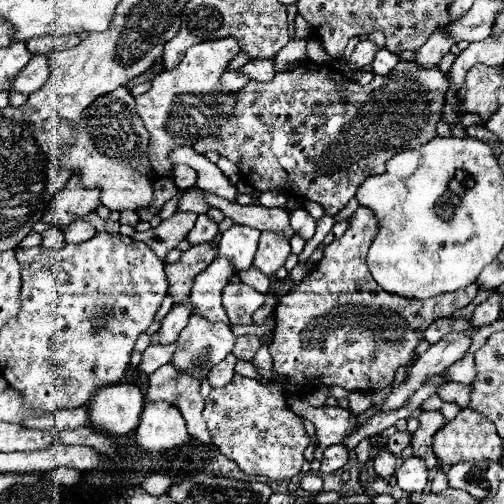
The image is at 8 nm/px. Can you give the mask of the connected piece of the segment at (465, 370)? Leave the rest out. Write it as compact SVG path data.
M472 353L464 355L464 359L456 361L452 367L442 371L442 377L446 381L458 381L458 383L472 383L472 375L476 375L474 355Z

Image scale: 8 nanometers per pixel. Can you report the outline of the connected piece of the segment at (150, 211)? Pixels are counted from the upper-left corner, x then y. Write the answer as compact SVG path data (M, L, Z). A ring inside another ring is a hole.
M156 179L156 183L154 183L154 201L144 211L138 211L140 219L150 221L164 207L164 203L168 203L176 195L178 195L178 187L174 185L172 179Z

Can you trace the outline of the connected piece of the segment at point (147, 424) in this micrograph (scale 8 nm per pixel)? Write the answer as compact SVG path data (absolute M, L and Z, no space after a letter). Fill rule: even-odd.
M166 401L146 403L136 429L136 443L146 451L166 451L188 439L182 413Z

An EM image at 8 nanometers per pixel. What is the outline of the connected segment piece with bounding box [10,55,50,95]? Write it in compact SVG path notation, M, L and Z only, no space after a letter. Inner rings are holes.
M34 55L28 61L28 65L22 69L22 73L16 77L16 83L10 91L20 91L20 93L30 95L44 85L48 75L50 75L48 55Z

